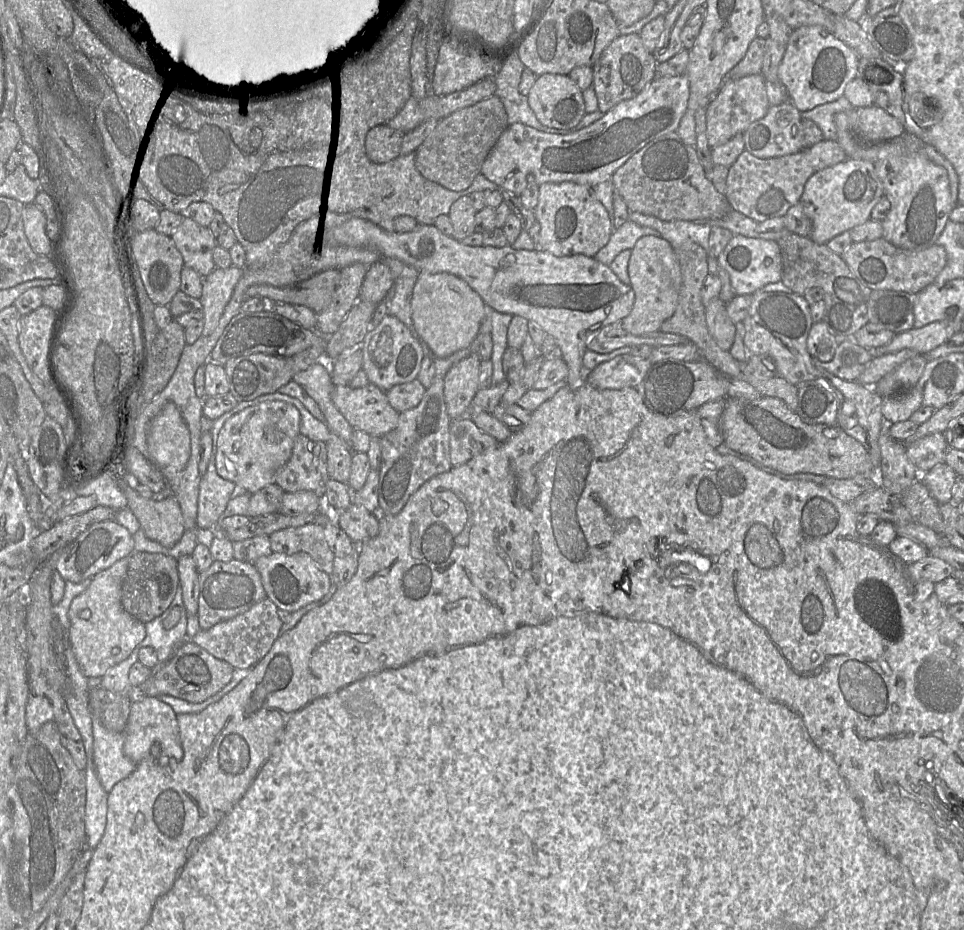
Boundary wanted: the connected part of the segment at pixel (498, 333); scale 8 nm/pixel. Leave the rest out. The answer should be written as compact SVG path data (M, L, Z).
M493 310L491 313L491 339L492 339L492 355L490 360L493 365L491 376L491 384L497 384L506 379L503 372L502 358L506 350L506 328L511 320L509 313L503 313Z

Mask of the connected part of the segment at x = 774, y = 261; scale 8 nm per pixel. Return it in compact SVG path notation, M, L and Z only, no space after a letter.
M734 235L718 257L719 264L728 272L736 295L753 295L763 286L782 279L782 256L779 244L774 240Z

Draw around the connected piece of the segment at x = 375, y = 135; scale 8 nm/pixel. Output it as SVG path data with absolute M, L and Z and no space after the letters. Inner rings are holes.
M389 125L372 128L365 138L365 149L369 159L375 163L386 163L400 155L404 133Z

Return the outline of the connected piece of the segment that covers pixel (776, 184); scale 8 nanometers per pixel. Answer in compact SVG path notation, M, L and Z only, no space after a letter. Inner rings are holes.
M823 140L802 151L761 159L744 150L729 167L725 197L731 208L760 223L784 217L801 200L808 179L816 172L843 162L848 157L837 141Z

